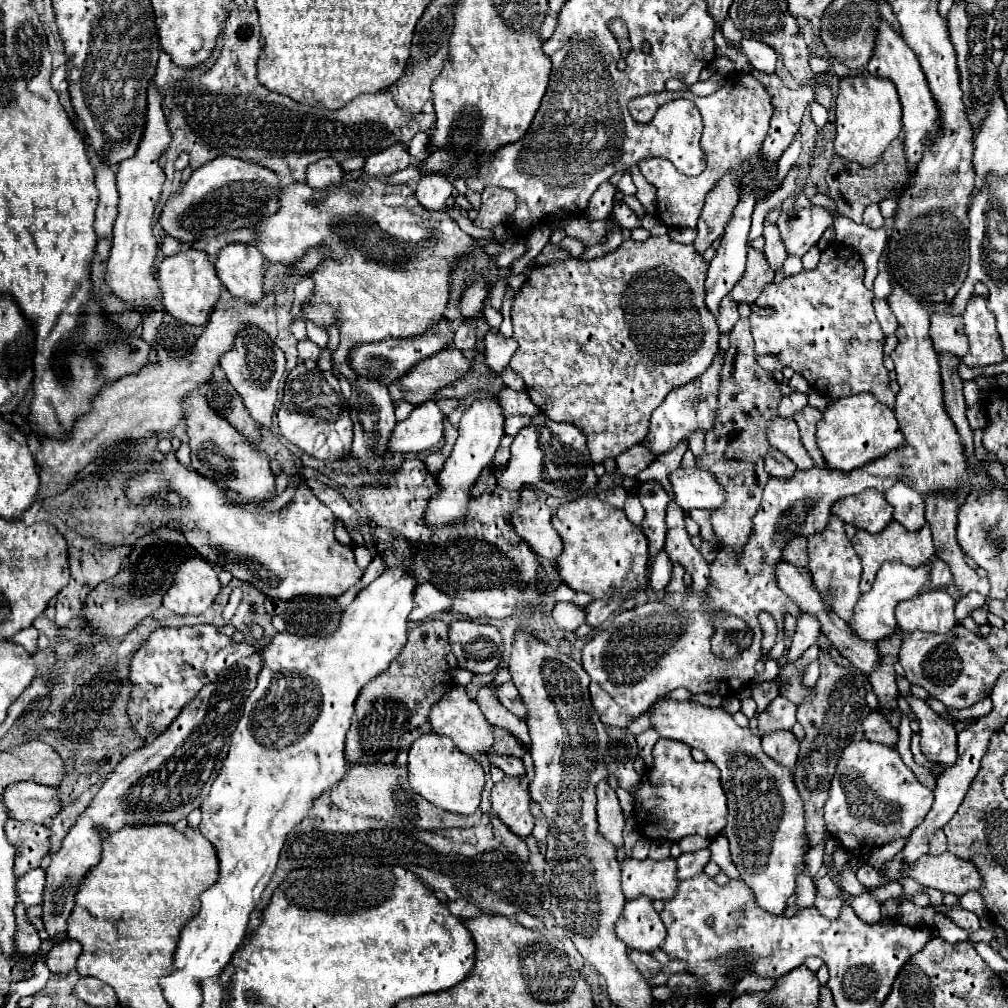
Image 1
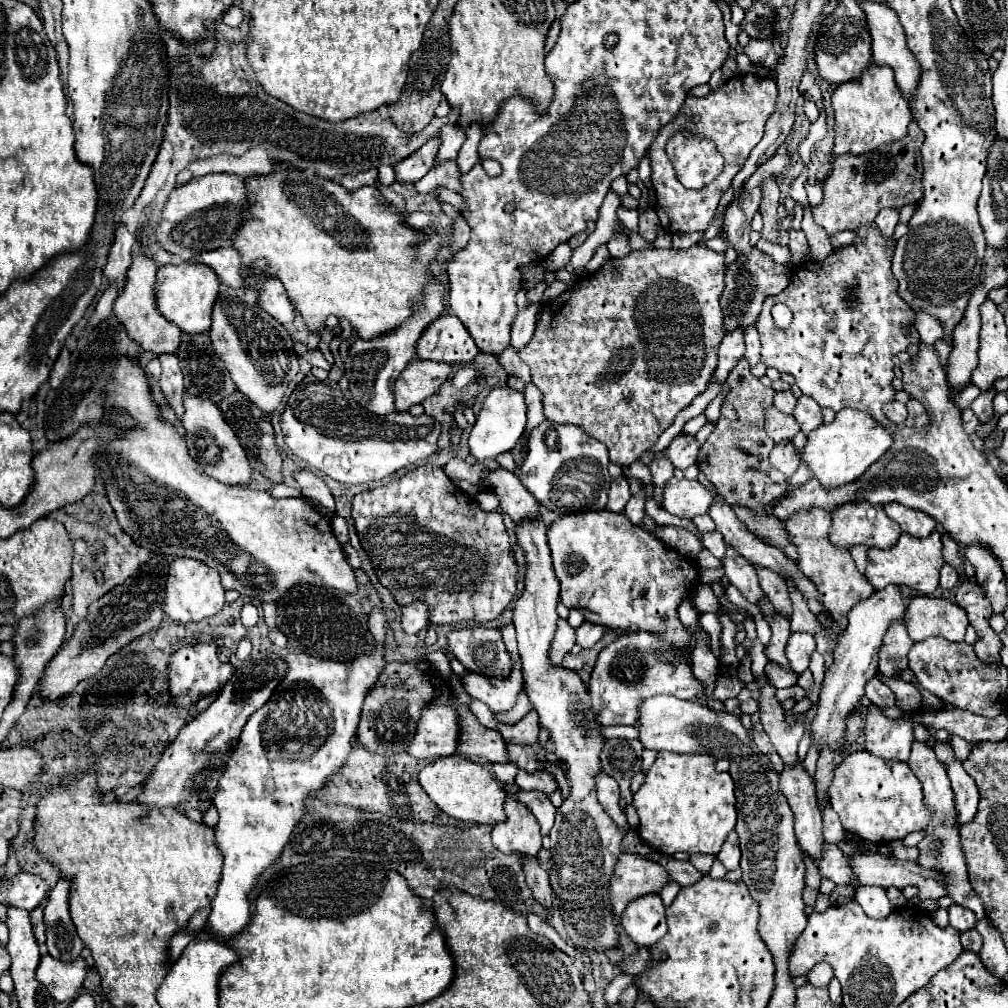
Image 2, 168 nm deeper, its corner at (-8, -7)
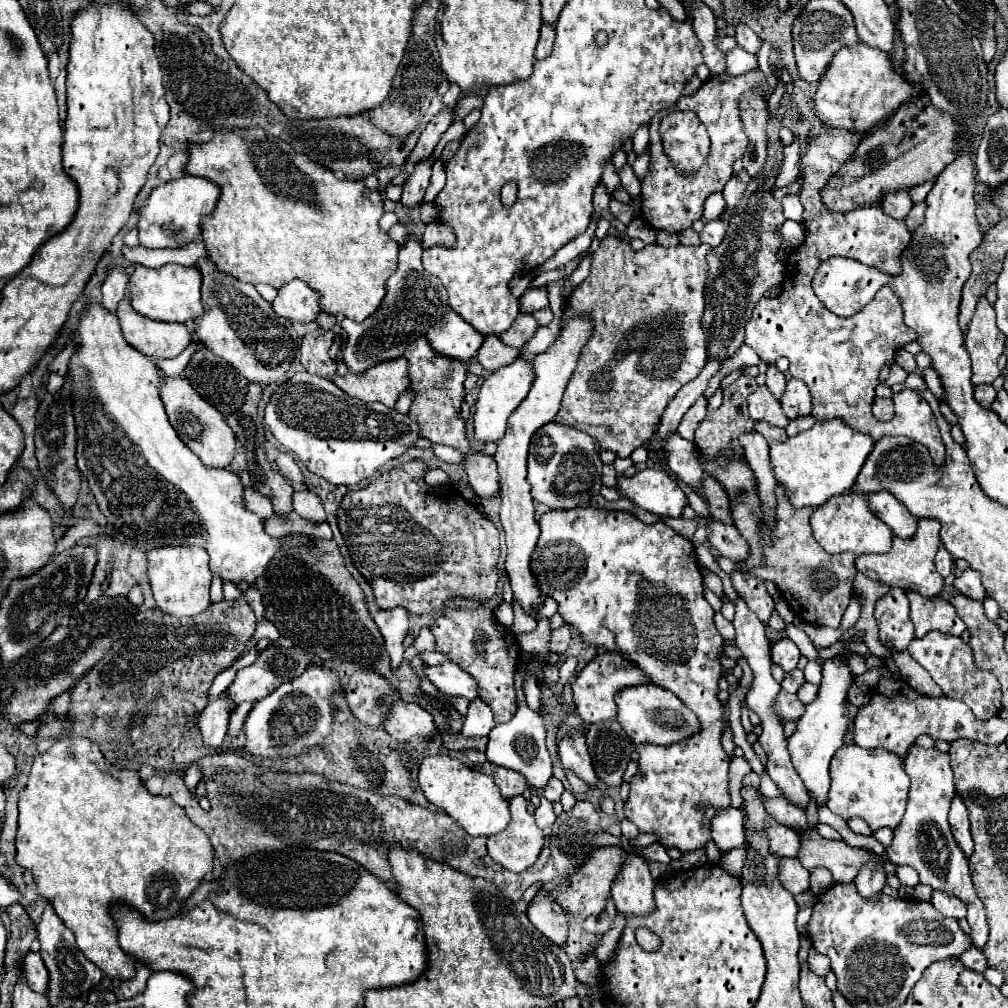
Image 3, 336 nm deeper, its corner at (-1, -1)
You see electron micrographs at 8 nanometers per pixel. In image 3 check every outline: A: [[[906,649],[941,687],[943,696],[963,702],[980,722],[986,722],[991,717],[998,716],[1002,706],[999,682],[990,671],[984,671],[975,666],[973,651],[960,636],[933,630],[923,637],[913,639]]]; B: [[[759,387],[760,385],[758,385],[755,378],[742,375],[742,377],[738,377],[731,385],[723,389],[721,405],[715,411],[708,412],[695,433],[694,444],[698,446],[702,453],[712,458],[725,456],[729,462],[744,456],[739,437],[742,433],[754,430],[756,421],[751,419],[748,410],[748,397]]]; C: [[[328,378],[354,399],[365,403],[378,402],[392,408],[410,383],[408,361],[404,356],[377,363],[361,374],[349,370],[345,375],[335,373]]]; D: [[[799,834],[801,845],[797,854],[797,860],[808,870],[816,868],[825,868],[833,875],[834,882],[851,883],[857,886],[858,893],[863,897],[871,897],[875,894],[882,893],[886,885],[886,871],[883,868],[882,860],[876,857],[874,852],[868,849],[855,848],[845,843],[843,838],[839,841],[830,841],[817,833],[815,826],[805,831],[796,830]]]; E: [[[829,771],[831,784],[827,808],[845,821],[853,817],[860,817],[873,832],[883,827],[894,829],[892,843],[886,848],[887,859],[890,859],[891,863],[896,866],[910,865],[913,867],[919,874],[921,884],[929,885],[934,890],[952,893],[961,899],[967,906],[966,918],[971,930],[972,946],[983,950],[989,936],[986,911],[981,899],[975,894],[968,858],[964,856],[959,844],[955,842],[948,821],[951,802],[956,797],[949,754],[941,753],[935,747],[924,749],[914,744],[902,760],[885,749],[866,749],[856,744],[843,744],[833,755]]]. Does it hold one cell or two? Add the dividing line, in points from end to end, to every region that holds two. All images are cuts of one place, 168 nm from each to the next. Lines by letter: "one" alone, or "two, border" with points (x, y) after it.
A: one
B: one
C: one
D: two, border (874, 855), (858, 869), (854, 881)
E: two, border (902, 760), (903, 770), (909, 780), (909, 785), (904, 811), (900, 821), (893, 828)

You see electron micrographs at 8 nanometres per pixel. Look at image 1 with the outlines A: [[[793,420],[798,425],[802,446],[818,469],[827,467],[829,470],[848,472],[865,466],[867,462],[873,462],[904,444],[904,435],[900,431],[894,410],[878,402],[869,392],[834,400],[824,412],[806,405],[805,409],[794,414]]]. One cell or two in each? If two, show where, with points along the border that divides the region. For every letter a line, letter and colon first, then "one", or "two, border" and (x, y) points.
A: two, border (823, 412), (815, 425), (814, 435), (815, 445), (819, 449), (825, 466)

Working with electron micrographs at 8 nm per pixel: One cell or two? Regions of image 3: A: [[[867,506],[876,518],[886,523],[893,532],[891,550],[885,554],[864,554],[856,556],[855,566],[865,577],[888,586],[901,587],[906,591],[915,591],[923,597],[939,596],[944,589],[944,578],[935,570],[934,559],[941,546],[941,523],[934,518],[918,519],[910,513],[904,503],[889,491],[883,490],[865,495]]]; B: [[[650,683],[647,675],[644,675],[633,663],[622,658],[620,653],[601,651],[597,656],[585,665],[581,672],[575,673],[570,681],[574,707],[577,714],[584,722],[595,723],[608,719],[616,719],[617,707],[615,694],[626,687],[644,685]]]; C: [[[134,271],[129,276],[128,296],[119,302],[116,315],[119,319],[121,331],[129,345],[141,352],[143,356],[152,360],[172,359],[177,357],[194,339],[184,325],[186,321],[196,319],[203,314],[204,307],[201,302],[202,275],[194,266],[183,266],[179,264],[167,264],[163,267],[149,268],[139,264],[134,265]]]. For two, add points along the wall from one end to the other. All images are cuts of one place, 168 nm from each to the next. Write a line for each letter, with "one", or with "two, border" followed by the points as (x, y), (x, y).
A: two, border (918, 519), (914, 532), (908, 538), (894, 536)
B: one
C: two, border (128, 296), (127, 300), (130, 304), (144, 316), (160, 321), (176, 321), (183, 324)

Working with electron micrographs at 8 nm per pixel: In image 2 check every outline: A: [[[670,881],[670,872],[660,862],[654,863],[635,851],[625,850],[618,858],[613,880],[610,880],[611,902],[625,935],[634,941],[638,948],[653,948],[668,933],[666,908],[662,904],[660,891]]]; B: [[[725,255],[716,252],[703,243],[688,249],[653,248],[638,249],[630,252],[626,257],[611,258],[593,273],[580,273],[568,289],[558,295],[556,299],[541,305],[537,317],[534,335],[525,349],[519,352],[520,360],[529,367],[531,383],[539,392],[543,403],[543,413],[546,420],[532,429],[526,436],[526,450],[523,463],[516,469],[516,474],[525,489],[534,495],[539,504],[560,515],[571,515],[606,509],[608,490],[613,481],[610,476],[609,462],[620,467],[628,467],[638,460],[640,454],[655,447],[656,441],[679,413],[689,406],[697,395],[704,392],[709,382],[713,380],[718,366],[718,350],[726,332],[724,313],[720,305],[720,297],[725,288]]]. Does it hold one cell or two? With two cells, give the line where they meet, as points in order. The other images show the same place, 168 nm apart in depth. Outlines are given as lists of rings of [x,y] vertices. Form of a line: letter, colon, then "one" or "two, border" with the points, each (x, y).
A: two, border (659, 894), (650, 893), (639, 896), (632, 900), (618, 915)
B: two, border (546, 420), (581, 426), (606, 447), (609, 461)

